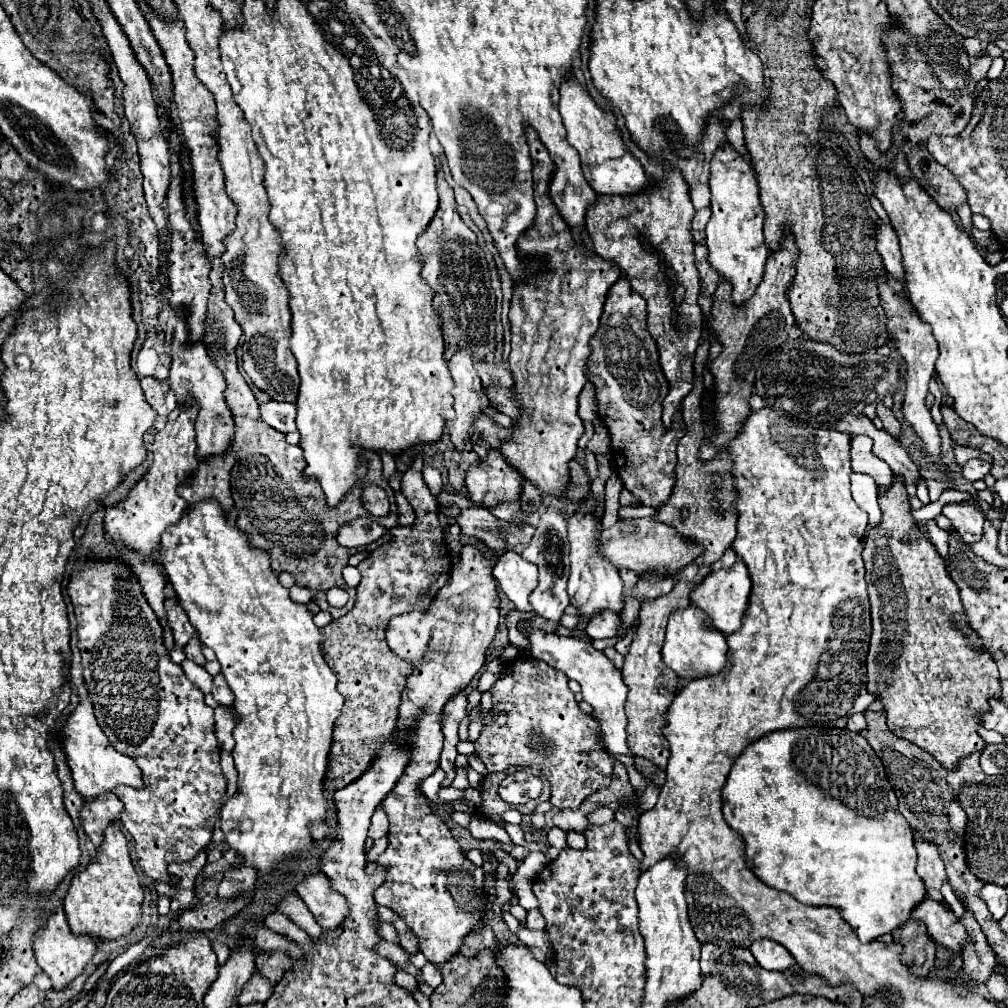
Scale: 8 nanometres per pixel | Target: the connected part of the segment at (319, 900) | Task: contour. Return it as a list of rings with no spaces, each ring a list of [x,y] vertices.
[[[322,872],[306,876],[296,890],[324,930],[338,928],[350,912],[346,898],[332,890],[330,878],[326,878]]]

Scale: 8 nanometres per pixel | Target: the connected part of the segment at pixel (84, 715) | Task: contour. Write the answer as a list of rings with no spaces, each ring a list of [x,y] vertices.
[[[84,700],[78,704],[78,708],[66,720],[62,734],[64,734],[64,750],[68,756],[68,766],[72,770],[74,786],[86,800],[96,800],[102,794],[110,794],[114,792],[116,786],[122,786],[122,784],[132,786],[136,790],[142,788],[144,780],[142,780],[140,768],[134,764],[132,758],[120,754],[104,736],[104,732],[100,730],[94,718],[94,708],[90,700]]]

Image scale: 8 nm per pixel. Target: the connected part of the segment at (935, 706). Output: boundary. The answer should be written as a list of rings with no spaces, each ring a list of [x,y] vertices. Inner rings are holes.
[[[894,476],[888,490],[878,490],[882,520],[864,536],[862,558],[866,564],[866,582],[872,614],[872,638],[868,652],[868,688],[884,702],[888,728],[926,752],[930,752],[944,768],[956,768],[956,762],[970,752],[982,752],[986,746],[976,728],[980,720],[974,716],[988,708],[988,698],[998,696],[998,668],[988,654],[978,656],[974,650],[982,646],[978,636],[970,632],[962,616],[958,586],[946,572],[946,562],[936,546],[918,530],[910,514],[910,500],[904,480]],[[910,536],[910,544],[904,538]]]

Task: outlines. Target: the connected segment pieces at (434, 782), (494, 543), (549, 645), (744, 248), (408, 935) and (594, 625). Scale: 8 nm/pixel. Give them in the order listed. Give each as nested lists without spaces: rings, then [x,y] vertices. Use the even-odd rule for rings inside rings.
[[[438,768],[438,772],[434,772],[434,776],[428,776],[428,778],[420,784],[422,794],[424,794],[430,802],[434,802],[436,806],[442,806],[442,804],[444,804],[444,802],[438,800],[438,790],[440,790],[440,784],[444,782],[444,778],[446,778],[446,772]]]
[[[466,508],[460,512],[460,516],[456,518],[456,522],[460,524],[462,532],[468,536],[476,536],[480,540],[484,540],[486,546],[494,548],[494,550],[502,550],[506,546],[506,550],[514,550],[518,554],[522,554],[532,536],[534,536],[534,526],[530,524],[514,524],[514,522],[506,522],[500,520],[496,516],[492,516],[492,512],[488,512],[486,508]]]
[[[532,630],[528,640],[530,640],[530,654],[534,658],[544,660],[546,664],[564,672],[568,678],[576,680],[582,686],[582,696],[592,706],[592,718],[596,718],[596,722],[602,728],[602,736],[600,736],[602,748],[610,756],[634,758],[626,742],[628,720],[624,714],[624,698],[628,696],[628,686],[624,684],[620,670],[590,642],[574,638],[574,636],[558,636],[558,634],[544,634],[540,630]]]
[[[730,144],[718,148],[712,156],[710,192],[712,192],[712,218],[706,224],[708,262],[720,274],[722,280],[732,284],[732,300],[742,306],[750,300],[762,282],[764,266],[768,260],[768,248],[764,244],[764,208],[758,200],[756,174],[748,158],[742,158]]]
[[[402,918],[394,920],[392,924],[396,926],[396,932],[398,932],[398,936],[400,936],[400,944],[402,944],[410,954],[416,954],[416,952],[420,950],[420,948],[418,948],[418,938],[416,938],[416,934],[408,928],[408,924],[406,924]]]
[[[606,612],[606,616],[594,616],[594,620],[588,622],[586,634],[592,640],[612,638],[618,636],[618,626],[620,626],[620,616],[614,616],[614,612]]]

